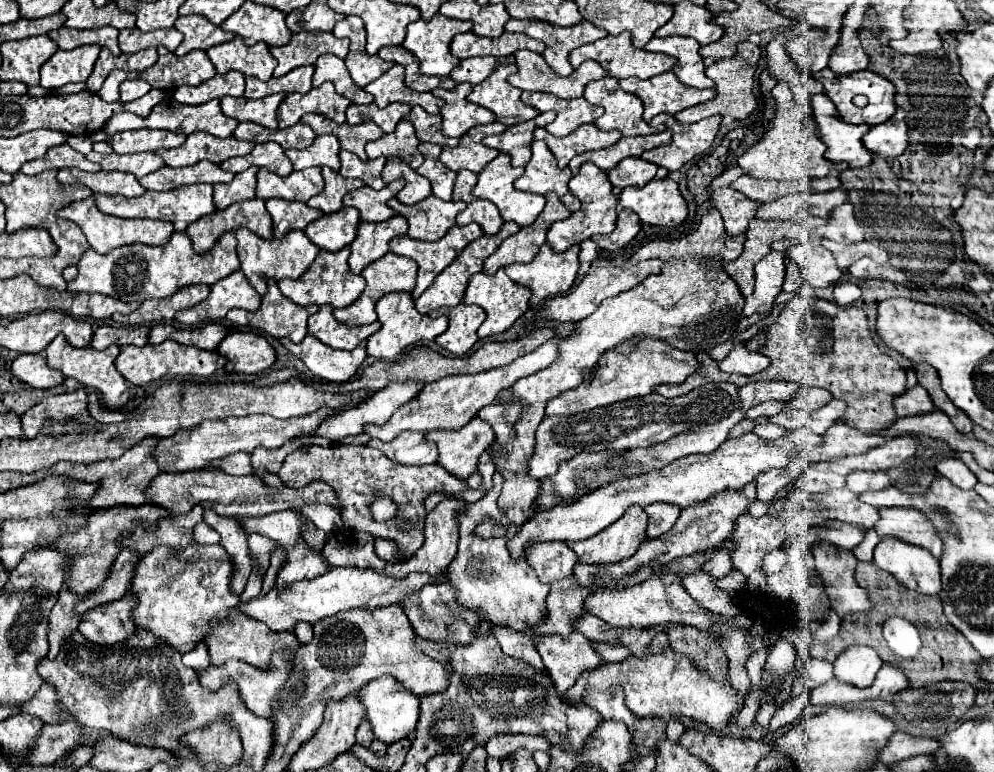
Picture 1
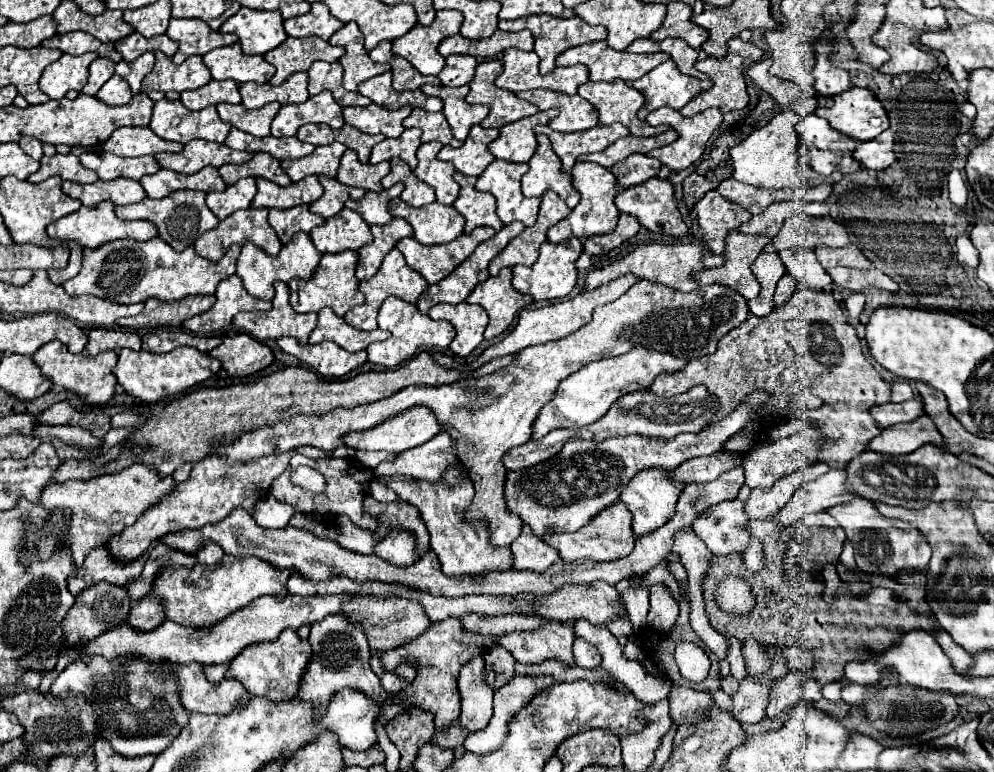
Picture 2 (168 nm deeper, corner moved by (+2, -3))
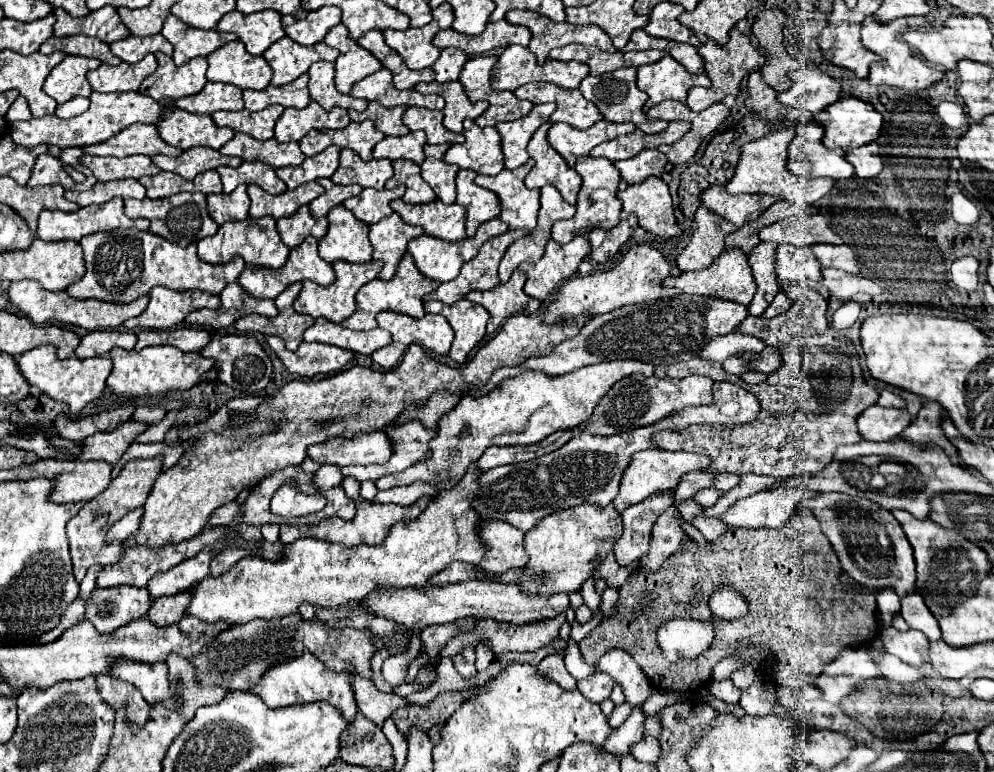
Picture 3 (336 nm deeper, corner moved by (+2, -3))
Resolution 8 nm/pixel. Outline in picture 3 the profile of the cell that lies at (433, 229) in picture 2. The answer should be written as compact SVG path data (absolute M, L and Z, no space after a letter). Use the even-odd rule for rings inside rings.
M393 200L391 208L409 224L425 228L425 234L437 236L447 242L459 242L467 238L465 234L465 208L459 204L443 204L433 200L427 204L407 204L403 200Z

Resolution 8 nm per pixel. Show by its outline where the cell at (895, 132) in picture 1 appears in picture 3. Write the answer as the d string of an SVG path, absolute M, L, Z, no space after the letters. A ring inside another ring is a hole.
M875 142L845 150L845 158L853 164L857 178L875 178L883 170L883 158L879 156L879 146Z

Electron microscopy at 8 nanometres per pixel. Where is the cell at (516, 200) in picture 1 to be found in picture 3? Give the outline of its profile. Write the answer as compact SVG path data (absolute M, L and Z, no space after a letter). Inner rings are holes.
M533 160L525 162L517 170L501 170L495 176L479 174L475 178L475 184L481 188L487 188L499 196L501 202L501 214L499 218L509 224L511 230L515 228L527 228L533 230L537 224L537 212L539 212L539 190L529 190L523 184L523 178L533 168Z

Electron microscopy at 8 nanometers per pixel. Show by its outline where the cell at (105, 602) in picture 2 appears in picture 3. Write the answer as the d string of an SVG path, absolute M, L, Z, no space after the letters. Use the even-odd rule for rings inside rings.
M121 586L121 588L97 588L87 600L85 618L99 632L113 632L129 620L139 620L151 608L151 596L147 588Z

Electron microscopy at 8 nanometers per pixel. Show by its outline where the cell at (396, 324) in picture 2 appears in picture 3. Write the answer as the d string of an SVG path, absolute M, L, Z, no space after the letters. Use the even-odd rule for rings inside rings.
M379 312L377 314L377 324L379 324L379 328L389 330L391 336L393 336L393 342L389 346L373 352L373 356L371 356L373 362L377 362L385 370L393 368L411 344L417 344L417 346L433 352L433 354L447 354L449 348L451 348L453 330L449 328L449 322L441 314L425 314L423 318L417 320L417 318L411 318L411 316L405 316L405 314L397 314L397 312Z

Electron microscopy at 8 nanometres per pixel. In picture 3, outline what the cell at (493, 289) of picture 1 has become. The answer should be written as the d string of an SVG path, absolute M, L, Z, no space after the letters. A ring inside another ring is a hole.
M515 270L509 282L499 284L493 290L467 294L467 300L481 304L489 312L491 316L487 324L489 334L495 334L503 326L503 322L515 314L527 314L527 312L533 314L539 310L541 302L527 296L523 292L523 284L525 284L525 274L521 270Z

